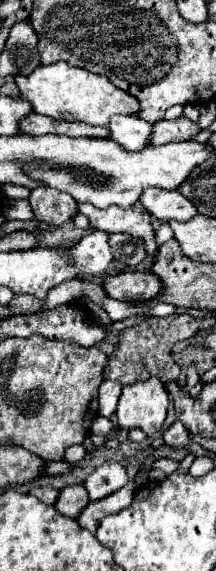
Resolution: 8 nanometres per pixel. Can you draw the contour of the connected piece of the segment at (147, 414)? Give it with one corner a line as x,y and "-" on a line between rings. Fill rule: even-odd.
162,381
126,385
118,401
118,427
142,429
148,437
162,429
168,411
168,391

